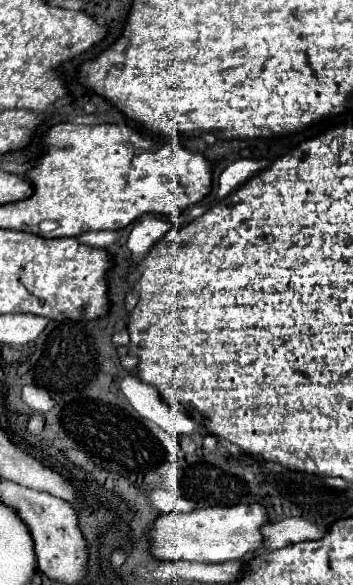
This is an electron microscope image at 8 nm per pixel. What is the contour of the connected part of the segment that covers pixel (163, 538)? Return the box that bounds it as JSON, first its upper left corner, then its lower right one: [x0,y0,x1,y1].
[152,504,270,562]

